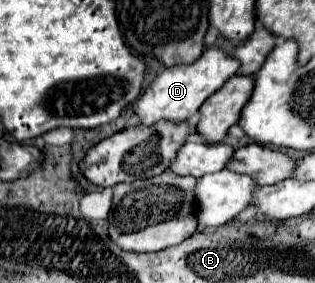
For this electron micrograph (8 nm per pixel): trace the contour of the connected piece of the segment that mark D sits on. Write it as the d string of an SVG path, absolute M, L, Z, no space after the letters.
M208 47L194 63L190 65L176 65L164 69L140 95L140 99L134 103L134 113L140 117L142 125L152 125L158 119L170 119L170 121L188 121L198 113L202 103L214 95L222 85L234 77L240 69L240 61L232 55L228 55L220 47Z

